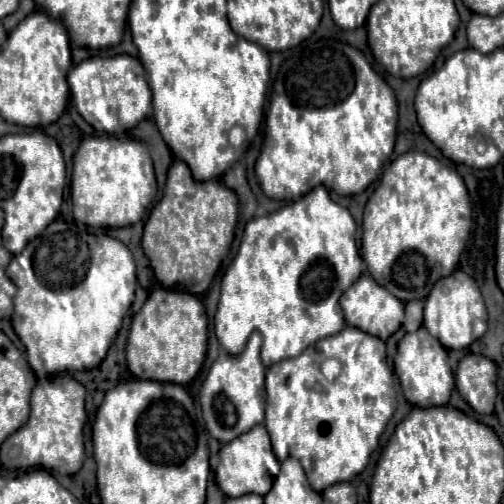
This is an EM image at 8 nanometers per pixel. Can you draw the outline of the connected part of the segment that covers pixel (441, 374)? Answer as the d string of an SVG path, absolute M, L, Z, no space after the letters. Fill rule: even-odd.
M419 328L417 332L405 334L401 342L397 344L397 356L395 356L395 374L401 382L401 390L405 398L415 406L445 406L449 402L451 390L455 386L453 372L449 368L449 356L447 350L427 332L427 328Z

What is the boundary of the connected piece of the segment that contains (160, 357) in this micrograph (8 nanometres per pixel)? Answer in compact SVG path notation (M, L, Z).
M155 288L145 300L143 308L133 316L129 338L127 338L127 366L135 378L163 380L175 384L187 384L199 372L207 350L207 314L201 300L189 292L177 292L169 288Z

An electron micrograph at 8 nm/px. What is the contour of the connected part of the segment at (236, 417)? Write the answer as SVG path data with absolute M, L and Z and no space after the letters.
M251 334L245 350L241 354L221 354L201 386L201 408L207 430L219 442L231 442L239 432L247 432L255 424L263 422L263 372L265 366L259 358L261 336Z

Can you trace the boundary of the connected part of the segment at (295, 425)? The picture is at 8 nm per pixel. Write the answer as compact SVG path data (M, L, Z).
M351 326L335 336L323 338L297 358L287 358L269 366L265 374L265 392L265 426L277 460L285 460L287 456L301 460L307 480L317 492L323 492L325 486L353 480L367 466L379 436L395 412L393 372L387 364L385 342Z

